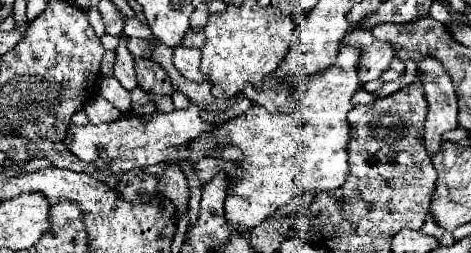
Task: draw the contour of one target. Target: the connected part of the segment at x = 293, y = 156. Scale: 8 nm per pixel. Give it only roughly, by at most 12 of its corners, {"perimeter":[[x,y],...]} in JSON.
{"perimeter":[[360,50],[188,144],[236,146],[224,204],[252,230],[348,176]]}

